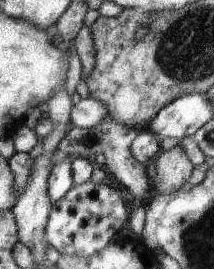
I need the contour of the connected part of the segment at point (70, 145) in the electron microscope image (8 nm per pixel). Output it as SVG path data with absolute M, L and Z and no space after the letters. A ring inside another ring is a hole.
M110 118L103 119L97 126L90 129L71 126L52 158L53 166L65 157L73 159L81 157L94 160L98 154L102 153L107 158L105 170L111 173L117 181L120 181L121 185L125 185L139 204L147 203L149 197L152 196L152 192L154 192L151 179L148 176L148 169L145 164L137 162L130 151L139 131L140 128L138 127L123 126L113 122Z

